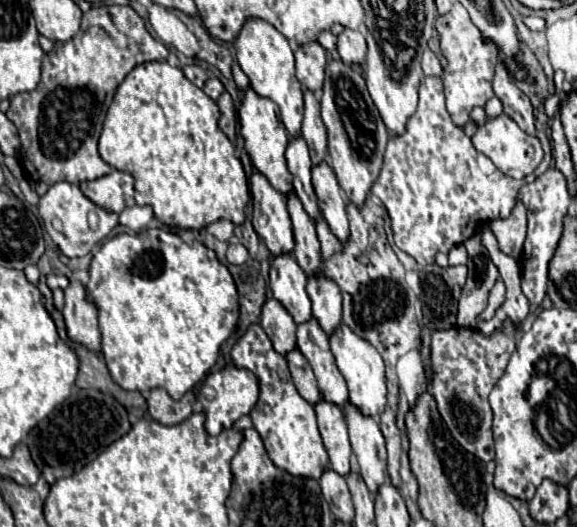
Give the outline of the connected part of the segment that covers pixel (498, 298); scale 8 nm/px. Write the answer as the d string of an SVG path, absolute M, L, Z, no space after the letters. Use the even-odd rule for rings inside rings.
M498 279L498 281L496 281L496 285L492 287L492 291L490 291L490 303L488 303L488 307L484 309L484 313L480 315L480 319L492 319L492 317L494 317L494 313L496 313L496 309L504 303L504 295L506 295L504 281L502 281L502 279Z

